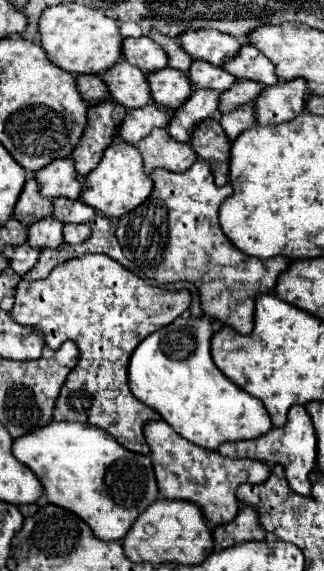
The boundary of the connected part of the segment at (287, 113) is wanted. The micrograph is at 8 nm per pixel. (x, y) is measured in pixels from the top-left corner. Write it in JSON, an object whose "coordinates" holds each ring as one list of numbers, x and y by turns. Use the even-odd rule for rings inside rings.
{"coordinates":[[292,79,264,87,260,97,254,101,256,123,260,125,278,125,294,119,304,111,308,87,304,79]]}

